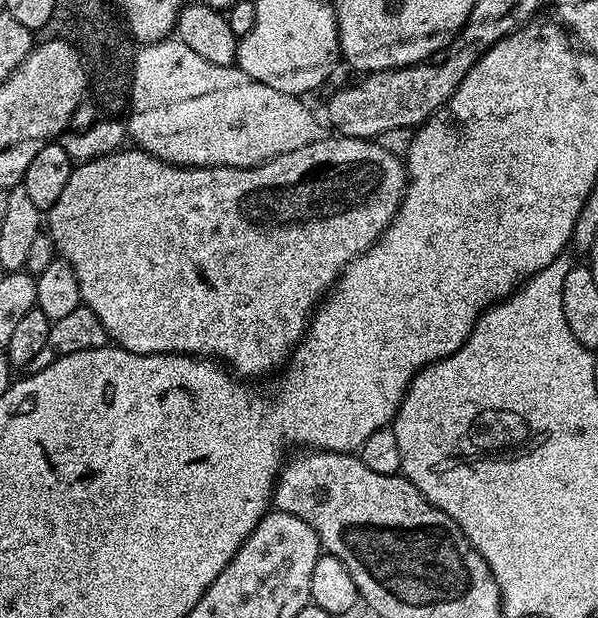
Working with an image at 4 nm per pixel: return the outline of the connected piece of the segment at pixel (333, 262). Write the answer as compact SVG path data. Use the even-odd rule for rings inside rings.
M322 137L316 139L311 145L303 145L303 149L295 149L295 153L283 153L279 157L259 164L258 167L177 167L173 163L156 159L151 153L140 149L132 149L133 151L120 149L110 155L99 156L98 159L86 161L86 163L77 163L72 168L66 188L60 194L58 203L47 212L47 233L53 239L53 244L57 246L58 256L66 259L71 265L71 269L75 269L75 277L79 281L79 293L81 294L82 304L90 307L95 313L95 317L99 317L99 321L103 321L103 329L107 329L110 340L116 346L127 349L131 353L139 353L140 355L195 355L198 357L212 357L222 364L228 365L241 377L246 377L245 375L265 375L268 371L273 370L276 372L288 360L293 348L300 343L301 338L305 336L309 321L313 317L317 304L321 302L329 288L340 279L341 273L345 270L346 265L355 257L363 254L369 247L373 246L378 237L387 229L389 222L396 217L397 211L401 208L401 198L405 196L407 190L407 176L405 174L404 162L400 158L396 159L398 156L394 152L383 149L376 141L371 139L332 138Z

